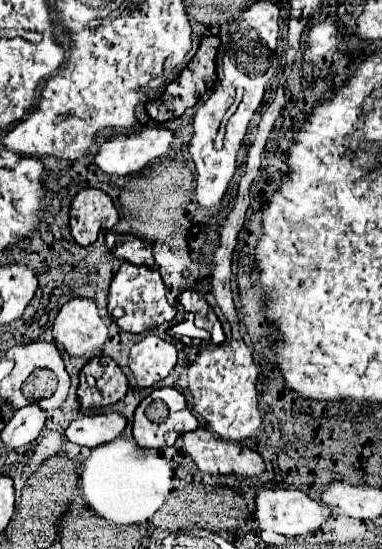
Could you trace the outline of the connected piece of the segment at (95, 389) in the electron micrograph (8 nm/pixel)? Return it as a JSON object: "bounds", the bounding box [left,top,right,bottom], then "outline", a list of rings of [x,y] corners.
{"bounds":[79,355,127,409],"outline":[[[105,355],[93,357],[79,373],[79,401],[87,409],[117,403],[127,393],[127,377],[121,367]]]}

